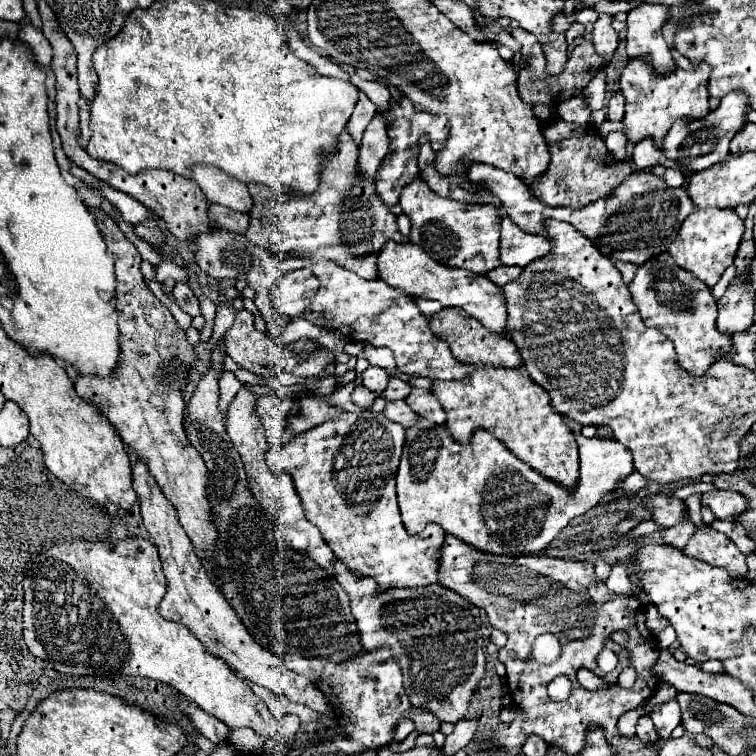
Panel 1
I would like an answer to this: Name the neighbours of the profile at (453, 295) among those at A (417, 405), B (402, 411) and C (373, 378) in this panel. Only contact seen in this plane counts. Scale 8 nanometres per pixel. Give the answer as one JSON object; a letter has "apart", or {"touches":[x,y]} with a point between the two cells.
{"A":"apart","B":"apart","C":"apart"}

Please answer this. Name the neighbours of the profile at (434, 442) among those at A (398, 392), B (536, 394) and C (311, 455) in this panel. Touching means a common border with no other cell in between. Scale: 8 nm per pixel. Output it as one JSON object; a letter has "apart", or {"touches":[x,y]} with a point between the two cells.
{"A":"apart","B":{"touches":[522,460]},"C":{"touches":[398,503]}}

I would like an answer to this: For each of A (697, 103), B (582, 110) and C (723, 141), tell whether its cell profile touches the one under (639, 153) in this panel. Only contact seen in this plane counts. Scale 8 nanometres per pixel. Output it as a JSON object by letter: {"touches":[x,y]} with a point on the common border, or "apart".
{"A":{"touches":[652,142]},"B":"apart","C":{"touches":[669,159]}}

